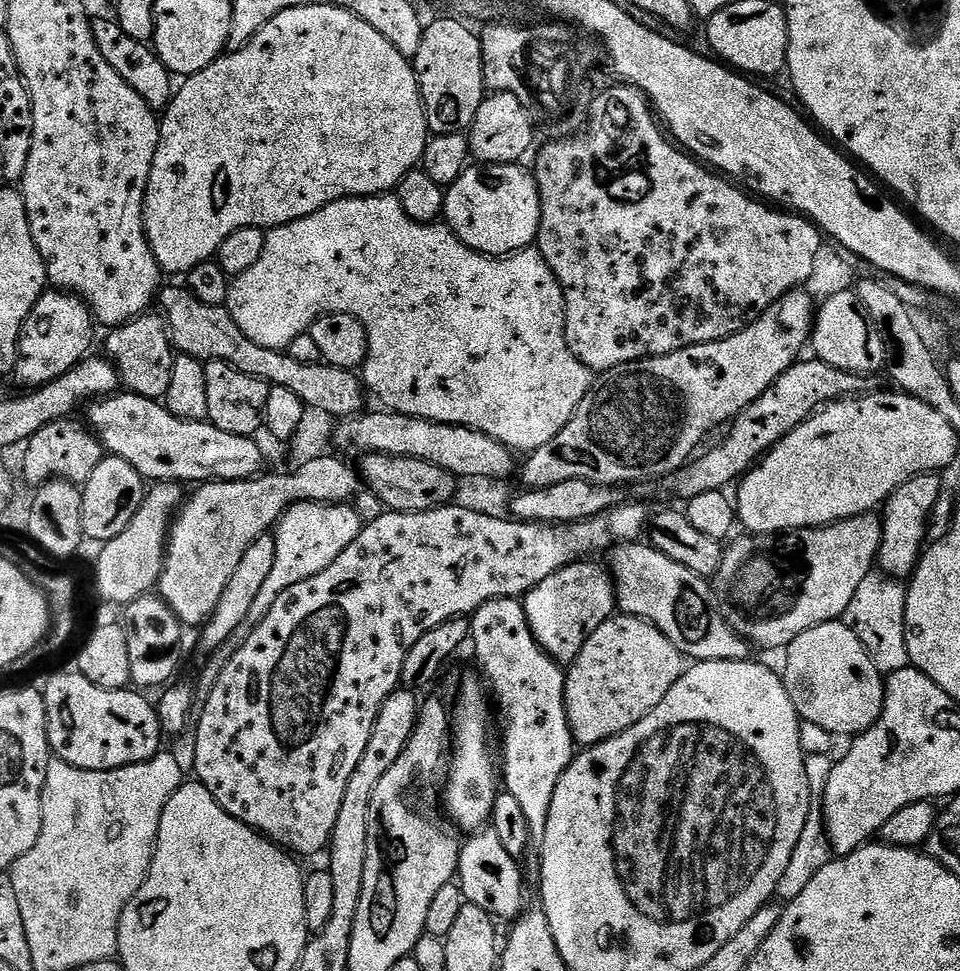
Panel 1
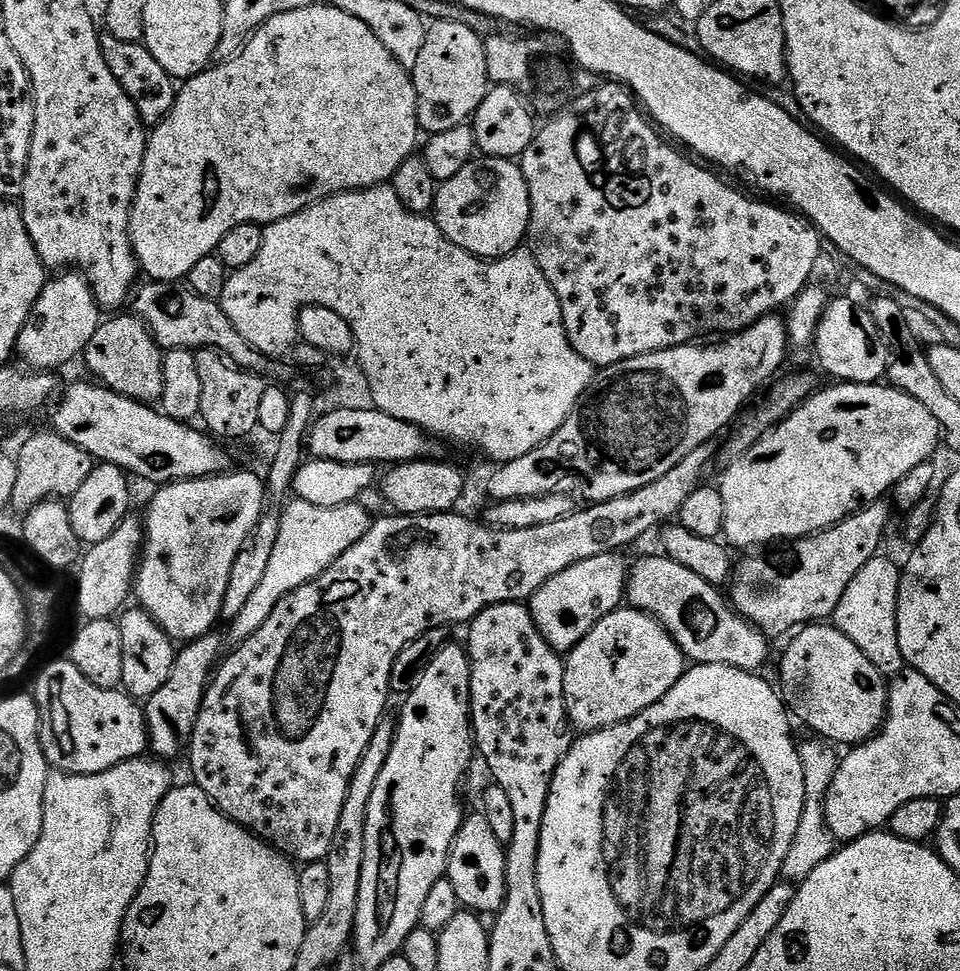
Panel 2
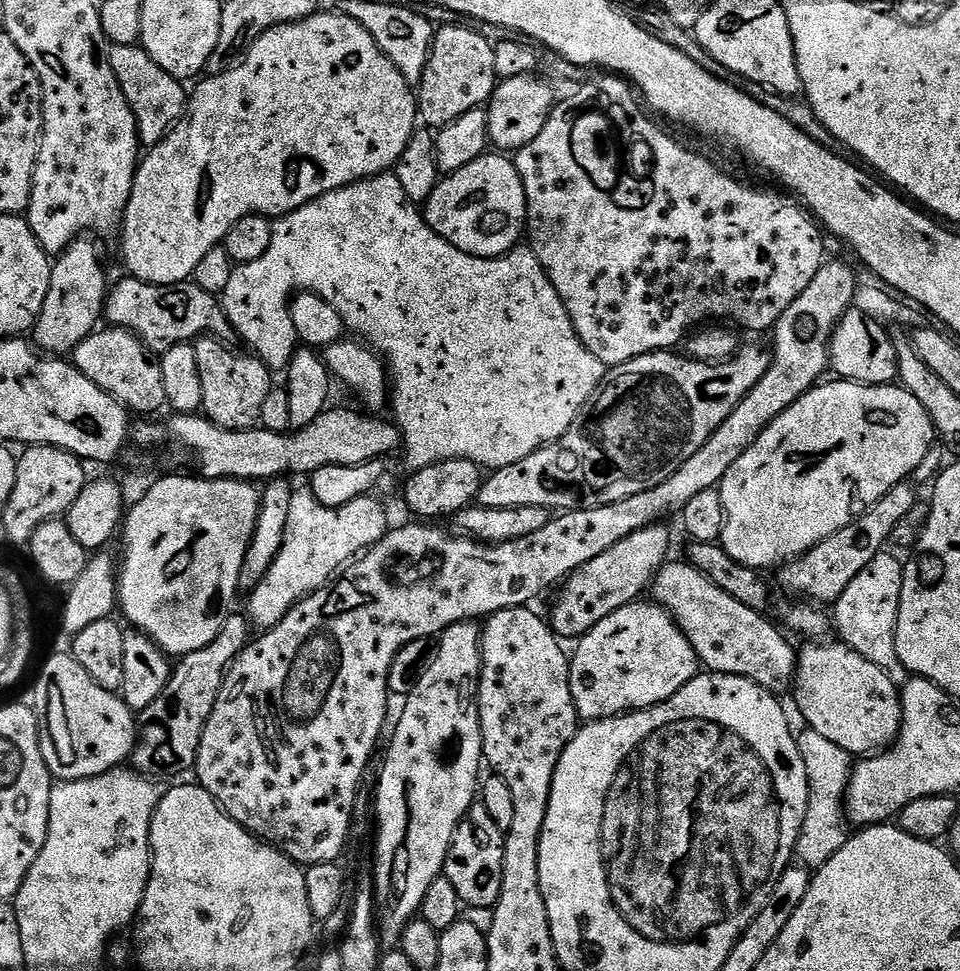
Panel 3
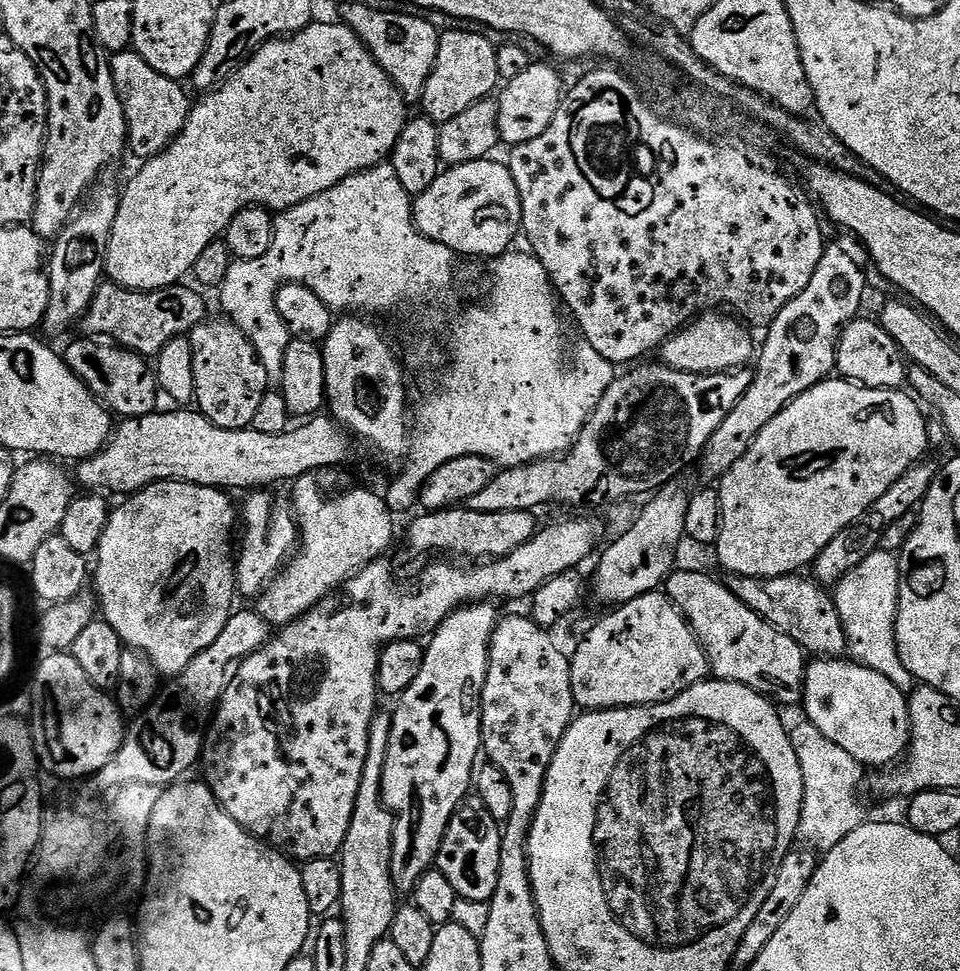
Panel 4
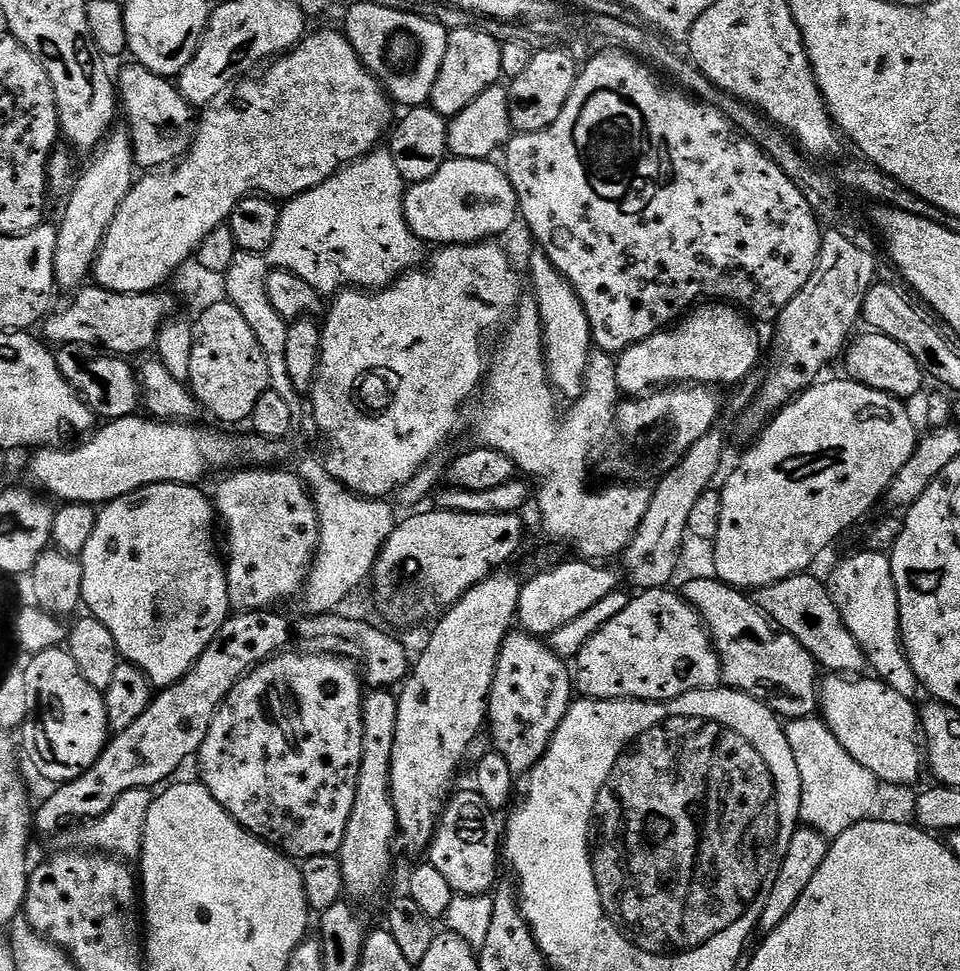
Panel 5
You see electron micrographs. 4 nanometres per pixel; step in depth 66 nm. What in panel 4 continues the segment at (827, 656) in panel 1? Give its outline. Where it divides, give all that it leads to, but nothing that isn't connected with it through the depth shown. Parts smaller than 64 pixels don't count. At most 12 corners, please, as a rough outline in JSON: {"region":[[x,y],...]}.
{"region":[[851,658],[805,667],[807,723],[887,769],[912,738],[908,696]]}

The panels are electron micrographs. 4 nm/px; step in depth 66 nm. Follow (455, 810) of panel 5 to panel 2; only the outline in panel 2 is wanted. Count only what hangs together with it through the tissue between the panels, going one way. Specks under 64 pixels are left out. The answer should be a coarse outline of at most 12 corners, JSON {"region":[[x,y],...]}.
{"region":[[482,814],[465,815],[446,879],[461,905],[499,912],[505,845]]}

